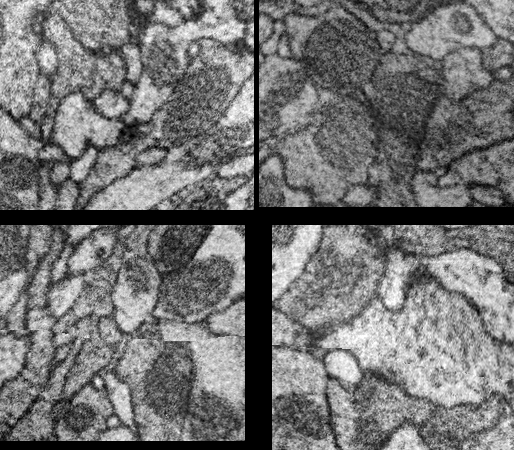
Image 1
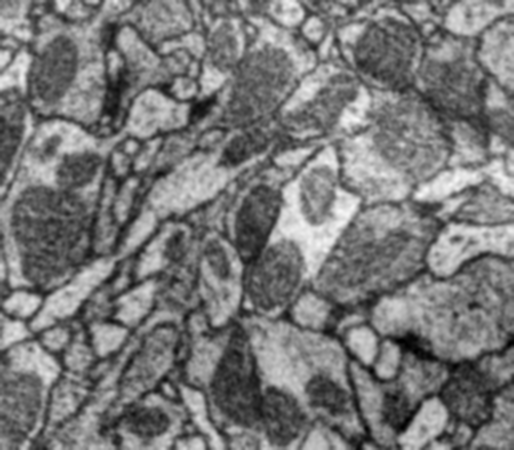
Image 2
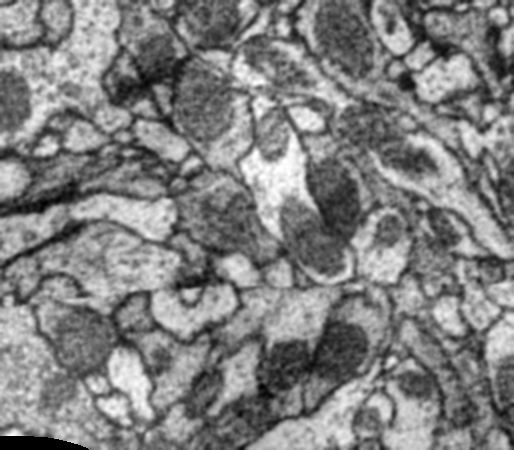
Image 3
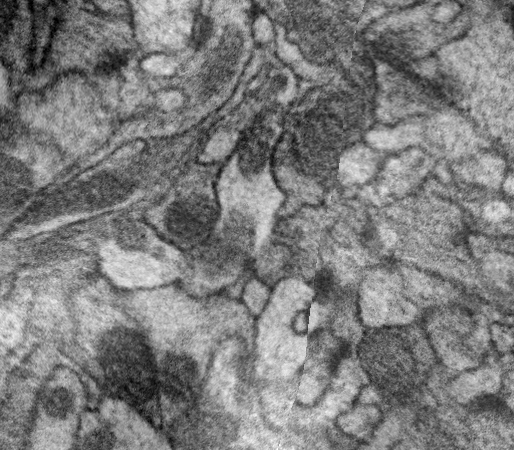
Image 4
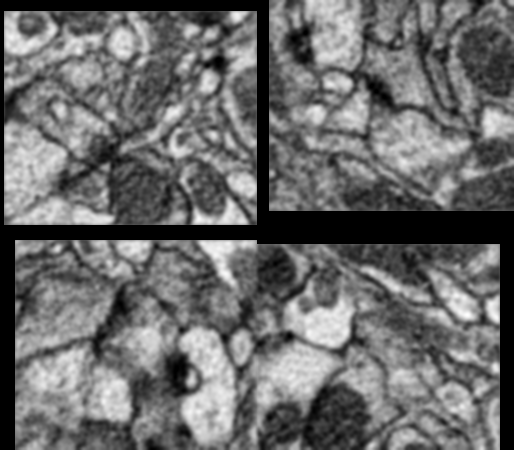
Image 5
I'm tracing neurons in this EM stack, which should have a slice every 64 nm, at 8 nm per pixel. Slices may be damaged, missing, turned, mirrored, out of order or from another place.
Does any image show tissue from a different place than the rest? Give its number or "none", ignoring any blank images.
none

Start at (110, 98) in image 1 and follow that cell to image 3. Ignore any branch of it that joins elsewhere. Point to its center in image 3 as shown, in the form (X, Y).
(423, 53)

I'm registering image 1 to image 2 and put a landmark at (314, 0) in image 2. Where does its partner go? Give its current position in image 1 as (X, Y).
(263, 0)

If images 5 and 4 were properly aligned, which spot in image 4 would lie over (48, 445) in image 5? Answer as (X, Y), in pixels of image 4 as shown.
(438, 353)

